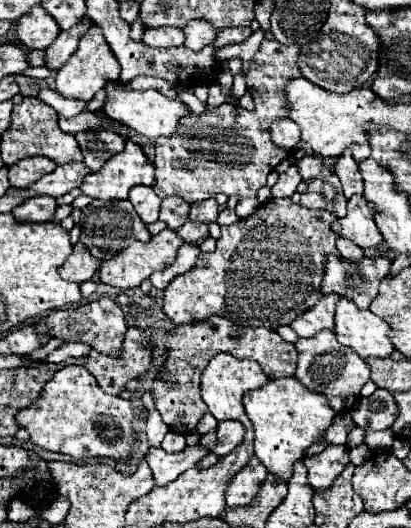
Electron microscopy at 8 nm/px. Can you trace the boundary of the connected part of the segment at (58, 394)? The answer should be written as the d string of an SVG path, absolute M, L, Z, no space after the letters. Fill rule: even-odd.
M66 365L64 369L60 369L50 379L50 383L46 383L40 399L36 403L24 407L16 415L16 421L18 421L20 427L24 427L24 429L30 431L30 441L36 443L42 449L68 453L74 459L84 459L84 457L110 457L114 461L128 463L130 461L130 455L134 453L134 443L136 443L136 431L132 429L134 417L136 417L134 415L134 405L130 403L130 399L114 397L114 395L102 391L102 387L96 383L94 375L90 375L90 371L86 371L86 367ZM78 383L82 383L82 403L80 403L80 409L78 409Z

